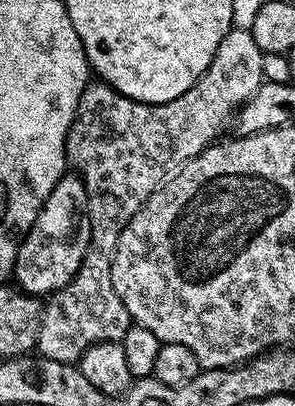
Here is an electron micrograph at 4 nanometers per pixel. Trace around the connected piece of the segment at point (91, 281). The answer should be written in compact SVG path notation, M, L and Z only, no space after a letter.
M234 27L223 39L219 51L215 51L211 67L207 67L204 75L190 89L183 91L179 99L171 99L162 105L148 105L135 99L127 99L127 95L115 91L100 79L90 80L86 84L83 95L77 98L75 119L69 122L69 133L63 139L63 153L68 164L70 161L78 169L74 170L85 182L89 200L91 239L87 255L71 283L67 283L44 302L36 348L40 356L77 363L87 351L87 347L104 341L120 342L125 338L131 318L119 295L115 295L111 279L111 267L119 235L123 227L127 227L127 223L133 220L135 211L143 207L143 203L152 193L162 189L171 179L175 179L175 175L179 175L179 171L183 171L183 167L187 167L187 163L195 159L195 155L214 144L224 134L221 132L228 125L230 128L237 110L246 105L255 95L257 88L262 85L263 74L267 69L264 60L266 61L266 58L255 43L252 32L248 28Z

